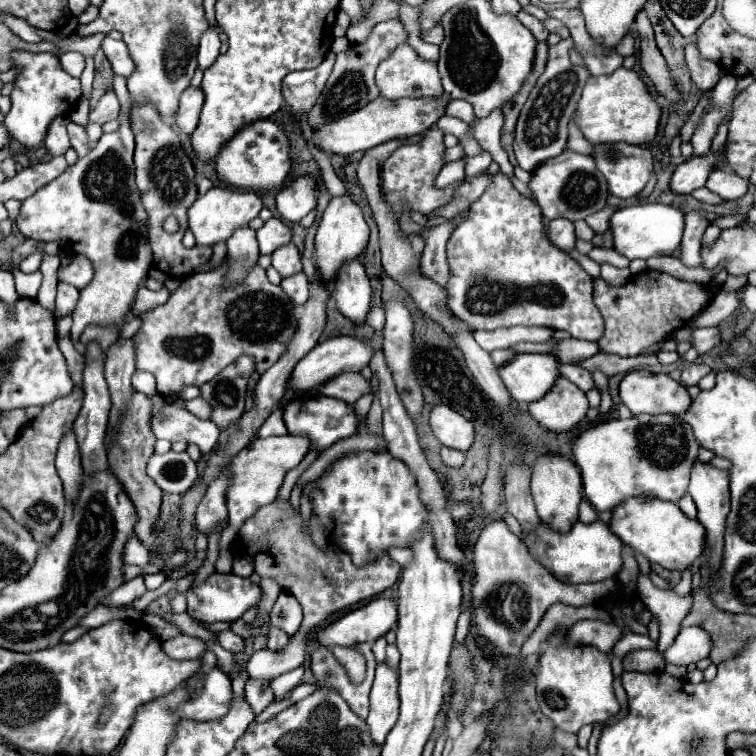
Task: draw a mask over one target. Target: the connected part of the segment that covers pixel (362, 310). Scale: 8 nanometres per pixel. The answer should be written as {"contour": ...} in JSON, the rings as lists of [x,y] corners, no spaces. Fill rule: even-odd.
{"contour":[[[358,260],[348,262],[336,276],[332,300],[336,308],[356,326],[366,324],[370,312],[372,288],[364,272],[364,266]]]}

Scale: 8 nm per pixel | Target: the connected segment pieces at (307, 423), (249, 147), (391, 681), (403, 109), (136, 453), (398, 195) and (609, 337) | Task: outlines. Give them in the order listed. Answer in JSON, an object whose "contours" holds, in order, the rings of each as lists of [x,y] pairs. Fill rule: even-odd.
{"contours":[[[[296,396],[296,398],[292,398],[290,402],[284,404],[284,422],[286,422],[286,428],[290,434],[308,436],[312,440],[312,450],[328,448],[334,442],[356,434],[356,428],[358,428],[358,418],[348,404],[344,404],[342,400],[324,398],[324,396]]],[[[258,120],[250,126],[244,126],[216,156],[218,178],[226,184],[246,190],[278,188],[286,182],[288,172],[290,172],[288,138],[272,120]]],[[[378,664],[370,692],[370,714],[366,718],[374,744],[382,746],[388,732],[398,722],[398,704],[398,674],[386,664]]],[[[376,98],[372,104],[366,104],[364,108],[332,120],[332,124],[322,124],[320,128],[314,128],[310,142],[318,150],[340,154],[340,156],[348,156],[358,150],[364,152],[392,138],[406,138],[406,136],[426,132],[438,122],[438,118],[444,114],[444,108],[446,102],[442,98],[404,98],[404,100]]],[[[134,392],[132,404],[130,404],[124,420],[118,426],[116,444],[108,452],[108,460],[110,460],[110,470],[114,472],[114,476],[118,478],[118,482],[122,484],[124,492],[128,494],[128,498],[132,500],[132,504],[136,508],[138,522],[136,522],[134,532],[142,542],[150,540],[150,532],[152,532],[152,526],[158,518],[160,498],[162,498],[160,488],[156,488],[156,484],[152,484],[152,478],[146,474],[148,460],[154,454],[154,444],[156,444],[156,436],[150,426],[150,400],[148,400],[148,396]]],[[[432,128],[424,134],[424,140],[418,144],[406,144],[400,146],[386,162],[382,168],[382,186],[386,192],[386,200],[392,204],[394,214],[400,216],[400,208],[402,202],[408,202],[410,212],[422,212],[424,216],[430,214],[432,210],[448,204],[452,200],[454,188],[458,184],[452,184],[448,188],[436,190],[434,188],[434,178],[438,176],[440,168],[442,168],[442,154],[444,154],[444,144],[442,144],[444,132],[440,128]]],[[[650,270],[632,276],[624,286],[612,286],[602,278],[594,280],[594,304],[600,308],[606,330],[598,340],[598,348],[614,348],[600,352],[614,352],[618,356],[638,356],[658,352],[660,344],[676,330],[686,326],[712,302],[712,292],[704,284],[678,280],[670,274]],[[624,350],[624,352],[620,352]]]]}

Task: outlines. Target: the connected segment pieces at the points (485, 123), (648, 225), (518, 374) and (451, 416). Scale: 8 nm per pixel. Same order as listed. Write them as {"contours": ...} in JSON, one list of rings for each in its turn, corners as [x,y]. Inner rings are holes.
{"contours":[[[[500,108],[492,110],[486,118],[480,118],[478,124],[476,124],[476,132],[474,132],[474,138],[478,140],[478,144],[492,154],[494,162],[498,162],[502,173],[506,174],[511,180],[514,180],[514,186],[518,188],[518,192],[522,192],[524,196],[530,198],[530,192],[526,188],[524,182],[516,180],[514,176],[514,167],[506,156],[506,150],[500,146],[500,128],[502,128],[502,112]]],[[[660,202],[648,204],[634,204],[620,208],[610,218],[610,232],[614,238],[614,250],[626,256],[630,261],[634,259],[647,260],[658,254],[672,254],[682,240],[684,230],[684,214],[672,206]],[[660,240],[660,242],[656,242]],[[658,246],[658,250],[656,250]],[[666,248],[666,250],[664,250]]],[[[514,354],[504,366],[498,368],[498,372],[508,388],[508,394],[512,394],[512,400],[528,404],[540,400],[552,388],[552,382],[558,378],[558,364],[560,362],[552,354]]],[[[440,404],[430,410],[430,428],[442,446],[466,452],[474,442],[474,426],[452,408]]]]}

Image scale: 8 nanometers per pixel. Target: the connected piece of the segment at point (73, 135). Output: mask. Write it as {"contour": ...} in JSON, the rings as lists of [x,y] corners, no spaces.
{"contour":[[[70,122],[68,124],[68,134],[70,134],[70,144],[72,148],[78,152],[78,158],[84,158],[90,150],[90,140],[88,140],[88,134],[82,126]]]}

